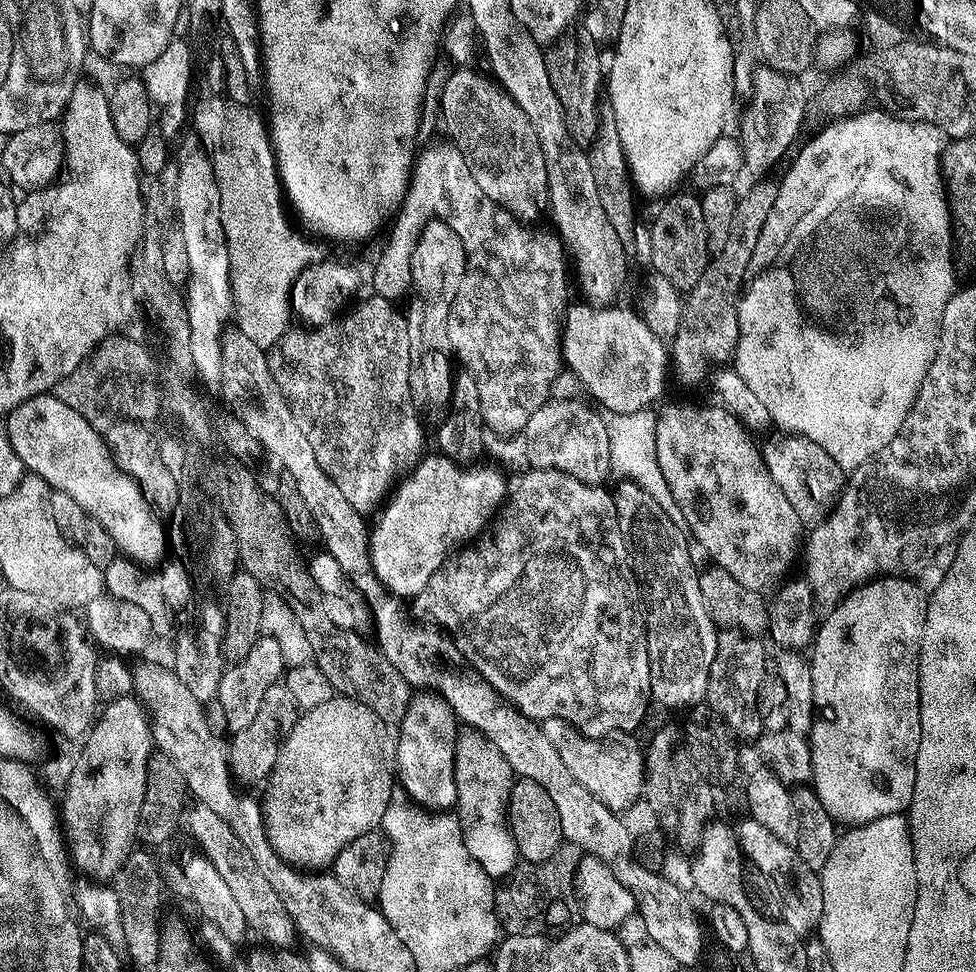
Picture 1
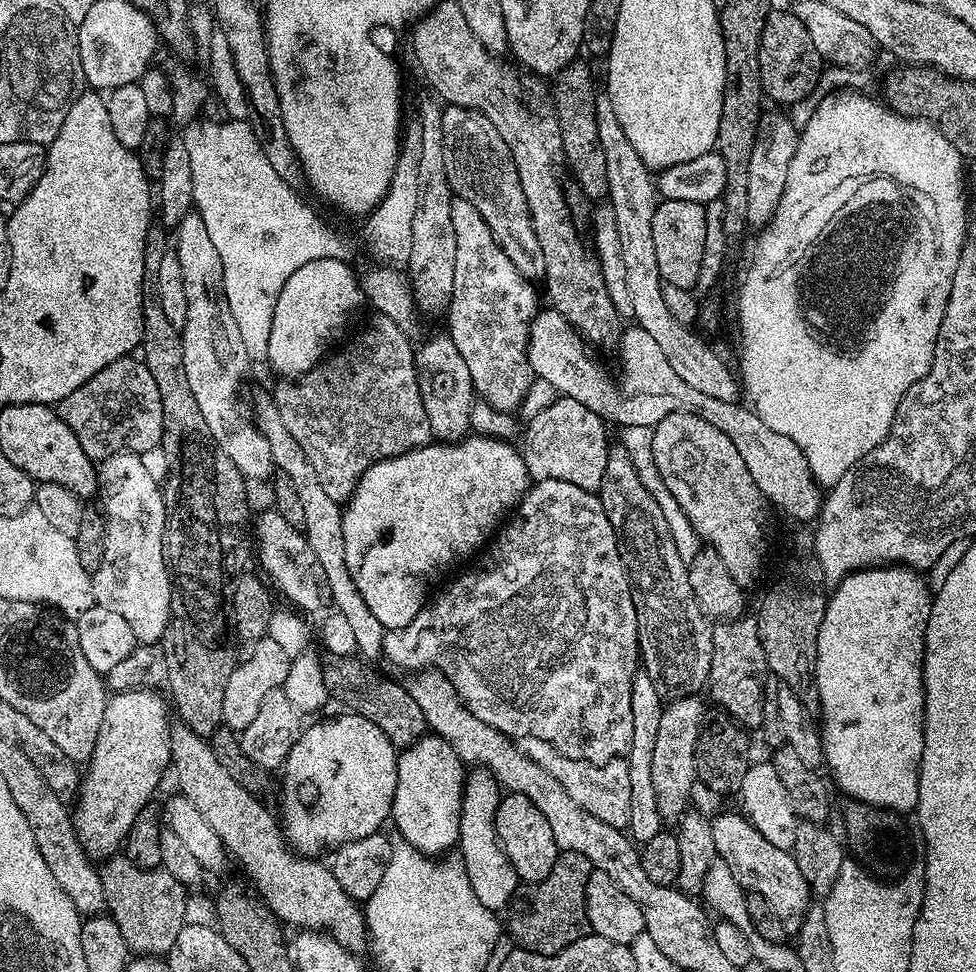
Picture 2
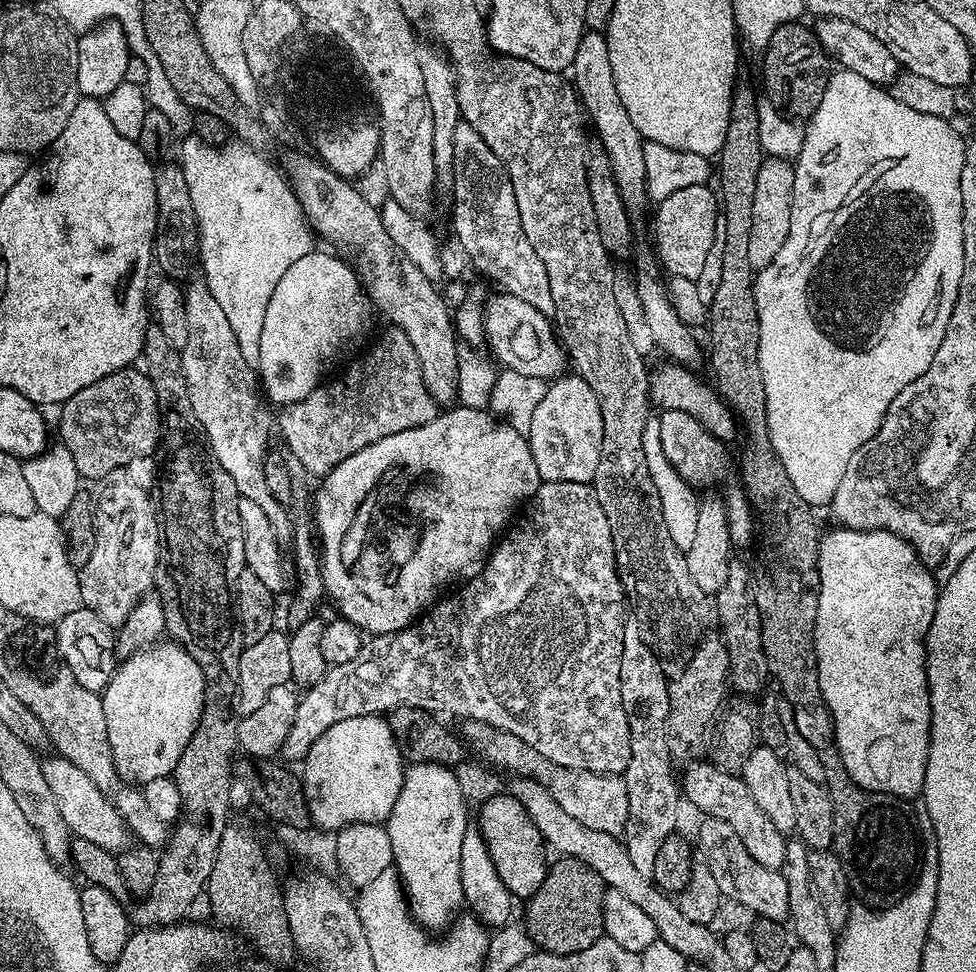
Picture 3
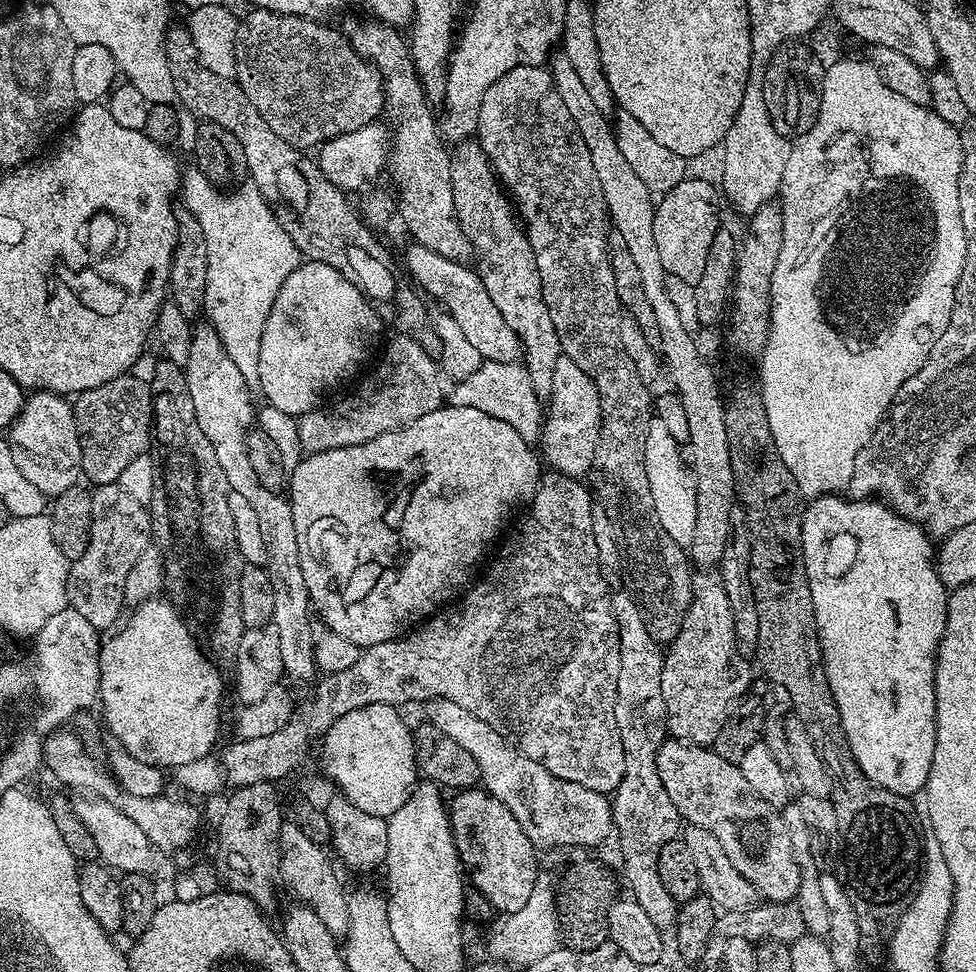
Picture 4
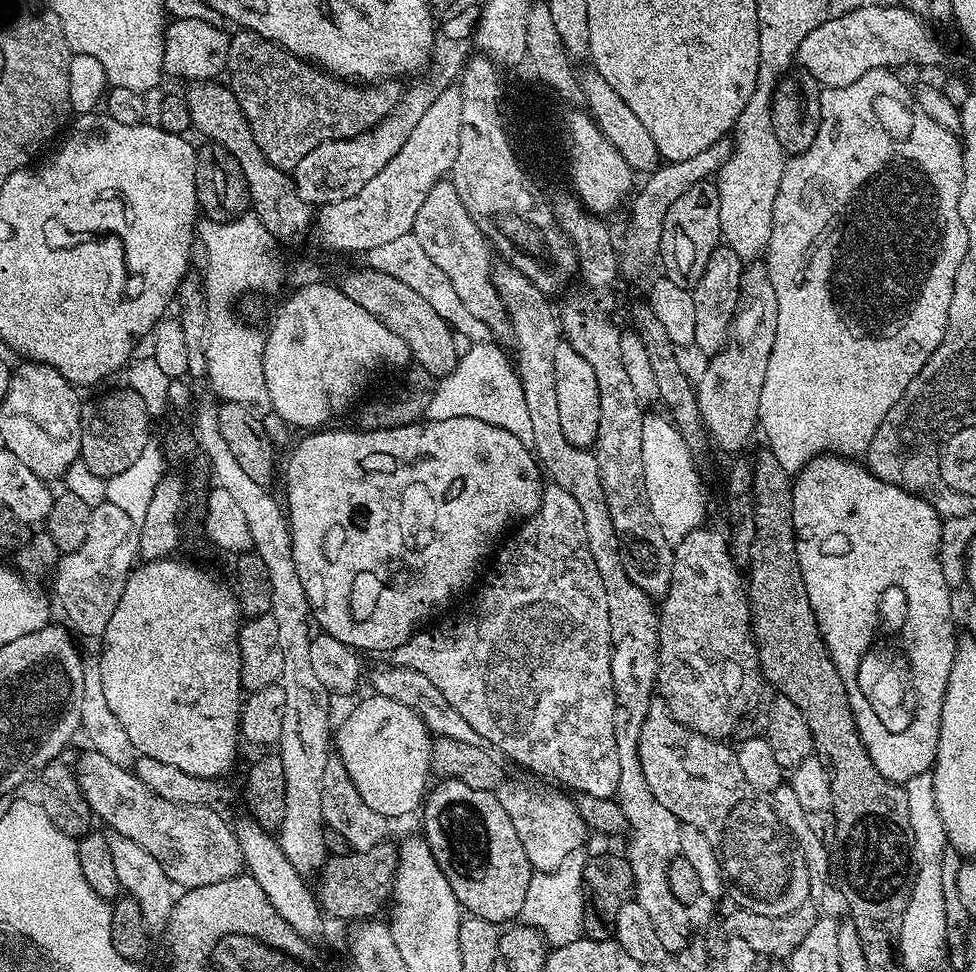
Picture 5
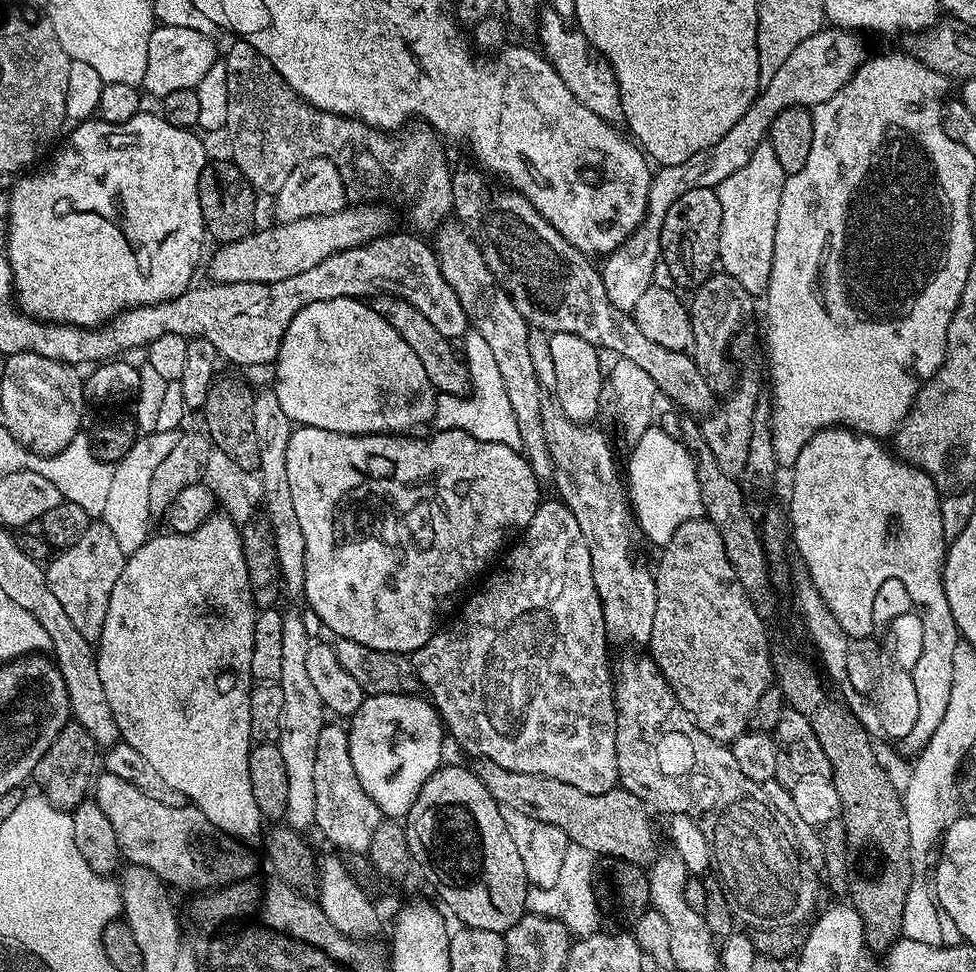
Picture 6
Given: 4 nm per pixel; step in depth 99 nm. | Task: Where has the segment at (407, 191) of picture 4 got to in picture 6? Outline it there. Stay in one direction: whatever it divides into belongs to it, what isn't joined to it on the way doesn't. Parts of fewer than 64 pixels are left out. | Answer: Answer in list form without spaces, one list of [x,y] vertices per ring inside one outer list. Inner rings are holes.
[[[445,222],[436,229],[434,251],[442,278],[450,282],[466,314],[471,331],[481,335],[494,354],[495,364],[502,374],[507,397],[514,409],[522,436],[522,451],[530,470],[534,472],[537,480],[551,481],[554,473],[550,450],[546,446],[546,433],[542,430],[542,392],[538,386],[538,374],[534,374],[534,361],[530,359],[529,324],[522,318],[522,314],[518,314],[518,306],[514,306],[506,290],[496,281],[490,266],[486,266],[486,258],[482,258],[480,248],[459,223]]]

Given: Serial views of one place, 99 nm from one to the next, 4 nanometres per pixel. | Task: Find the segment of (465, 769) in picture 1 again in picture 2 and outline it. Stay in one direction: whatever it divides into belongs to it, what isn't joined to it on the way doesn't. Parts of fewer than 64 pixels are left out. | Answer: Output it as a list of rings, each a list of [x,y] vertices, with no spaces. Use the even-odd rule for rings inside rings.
[[[476,766],[464,777],[464,797],[460,815],[460,838],[458,856],[464,862],[464,869],[478,894],[478,902],[494,913],[507,909],[521,883],[510,858],[506,856],[496,837],[496,811],[500,805],[502,789],[496,777],[483,766]]]

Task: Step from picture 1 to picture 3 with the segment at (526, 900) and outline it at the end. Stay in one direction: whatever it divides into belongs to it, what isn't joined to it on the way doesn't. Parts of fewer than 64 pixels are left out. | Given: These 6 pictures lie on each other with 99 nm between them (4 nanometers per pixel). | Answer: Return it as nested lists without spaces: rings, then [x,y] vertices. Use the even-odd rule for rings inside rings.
[[[556,858],[548,865],[546,878],[533,896],[523,905],[522,923],[528,929],[528,937],[541,952],[558,954],[578,954],[586,946],[594,946],[604,936],[602,922],[602,902],[606,885],[604,879],[586,862]]]

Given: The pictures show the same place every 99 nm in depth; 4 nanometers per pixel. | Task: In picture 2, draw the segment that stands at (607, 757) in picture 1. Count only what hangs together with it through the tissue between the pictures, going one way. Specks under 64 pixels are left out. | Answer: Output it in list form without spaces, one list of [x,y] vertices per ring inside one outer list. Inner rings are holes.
[[[533,736],[523,737],[518,747],[529,758],[540,763],[546,771],[554,774],[554,778],[562,782],[562,786],[570,796],[590,814],[594,814],[596,818],[602,818],[602,822],[615,828],[621,830],[628,828],[628,819],[632,816],[632,803],[630,802],[630,770],[627,759],[617,758],[607,760],[604,764],[591,764],[586,760],[568,758],[563,753],[557,752],[556,747],[550,742]]]

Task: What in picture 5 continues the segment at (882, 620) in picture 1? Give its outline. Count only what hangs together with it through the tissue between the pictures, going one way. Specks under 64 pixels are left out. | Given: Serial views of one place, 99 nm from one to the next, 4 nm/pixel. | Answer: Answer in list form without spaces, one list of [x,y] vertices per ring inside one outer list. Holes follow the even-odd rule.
[[[835,454],[818,456],[801,472],[795,473],[792,497],[798,562],[802,566],[802,578],[806,582],[810,606],[814,606],[820,637],[844,680],[856,729],[862,738],[862,746],[866,746],[866,754],[870,754],[870,762],[878,766],[878,774],[882,774],[882,778],[903,786],[910,778],[918,778],[918,774],[929,771],[936,763],[936,747],[942,726],[942,702],[946,698],[946,682],[950,680],[950,666],[954,662],[958,643],[958,620],[952,616],[950,608],[950,598],[954,592],[946,578],[942,578],[940,565],[942,518],[934,506],[930,506],[922,497],[910,494],[890,482],[882,482],[872,475],[867,466],[855,459]],[[891,584],[900,584],[904,591],[904,608],[908,611],[904,616],[904,648],[908,651],[906,663],[915,707],[912,721],[901,733],[890,733],[882,726],[856,685],[860,660],[874,644],[872,635],[876,632],[876,607],[880,604],[880,592],[886,591]]]

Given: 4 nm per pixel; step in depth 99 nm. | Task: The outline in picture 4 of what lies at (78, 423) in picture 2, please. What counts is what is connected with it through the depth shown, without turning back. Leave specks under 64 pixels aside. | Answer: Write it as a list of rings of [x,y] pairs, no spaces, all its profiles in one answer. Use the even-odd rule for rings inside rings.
[[[129,374],[75,397],[73,409],[81,450],[81,475],[89,485],[117,483],[136,458],[147,455],[154,438],[152,397],[151,385]]]

